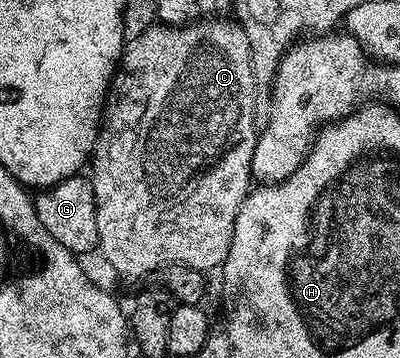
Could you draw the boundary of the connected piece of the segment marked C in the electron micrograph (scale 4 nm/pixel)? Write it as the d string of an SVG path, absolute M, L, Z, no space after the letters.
M198 19L190 21L187 25L167 25L164 23L155 23L151 27L147 27L147 31L143 31L143 35L132 38L126 44L125 52L121 55L121 60L117 66L117 71L113 75L113 81L109 84L109 95L105 102L103 116L101 118L101 127L97 135L97 143L93 147L91 154L91 169L93 165L93 173L91 172L91 180L95 187L95 203L97 204L97 222L99 223L99 243L97 249L99 253L105 256L105 261L118 273L121 277L145 277L148 273L156 274L165 265L186 265L187 267L195 267L202 271L216 270L224 265L227 259L227 251L231 247L231 239L233 238L233 228L235 227L235 219L239 215L239 207L245 201L245 196L251 191L251 182L253 181L253 172L251 171L251 159L255 155L255 143L259 132L259 121L257 125L257 88L259 82L255 74L253 74L253 64L251 63L251 47L249 40L245 34L245 26L236 20L221 21L225 19Z

